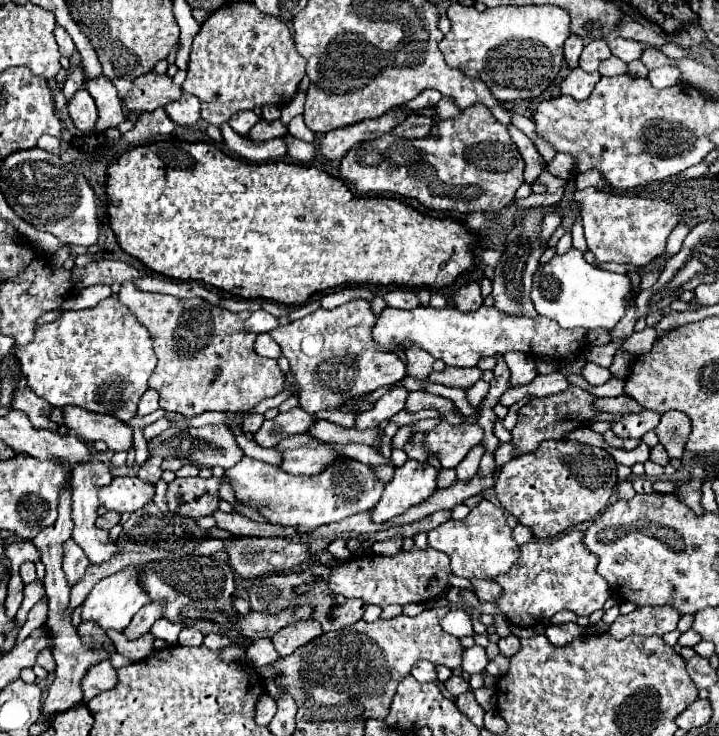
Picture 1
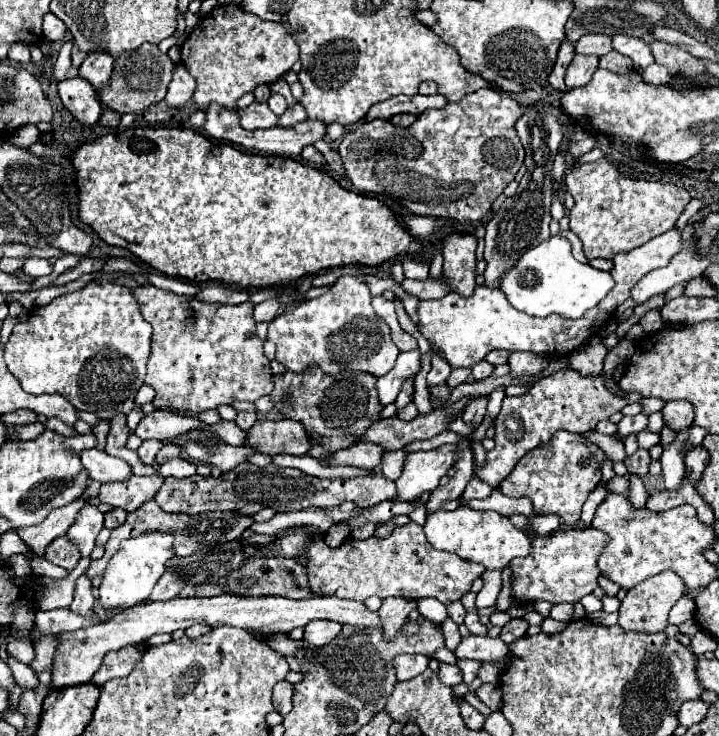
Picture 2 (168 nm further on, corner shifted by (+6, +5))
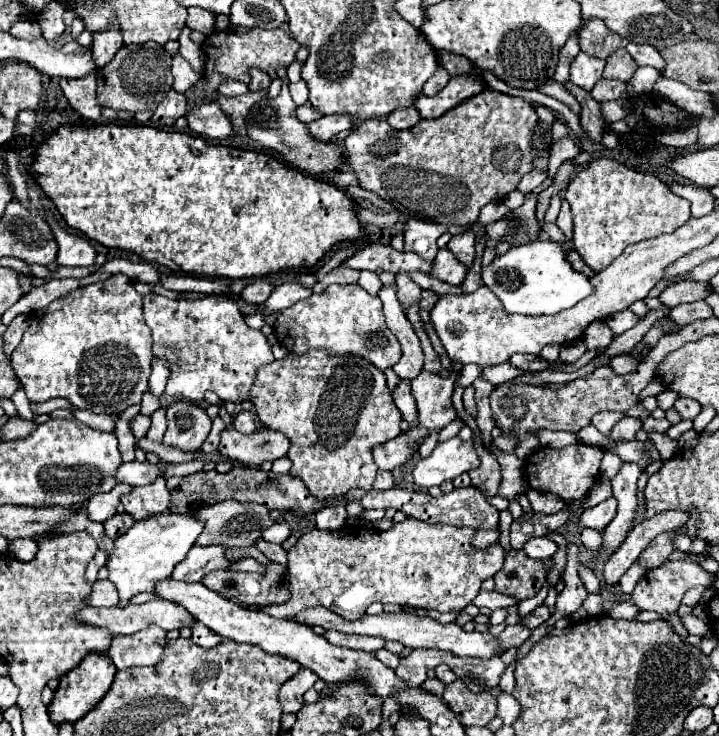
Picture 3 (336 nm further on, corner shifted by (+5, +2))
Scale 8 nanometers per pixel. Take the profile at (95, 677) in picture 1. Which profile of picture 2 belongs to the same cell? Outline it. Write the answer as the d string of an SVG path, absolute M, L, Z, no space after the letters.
M143 642L143 644L129 644L117 652L109 652L103 658L99 672L95 672L95 676L91 678L91 682L103 686L105 682L109 682L113 678L121 678L121 676L131 674L147 648L149 648L149 644Z

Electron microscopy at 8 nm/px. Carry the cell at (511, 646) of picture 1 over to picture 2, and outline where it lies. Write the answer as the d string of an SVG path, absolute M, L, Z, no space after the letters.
M515 618L515 620L511 620L511 622L507 622L507 624L503 626L503 630L501 630L501 640L507 642L507 644L511 644L511 642L515 642L517 638L525 636L527 628L529 628L529 624L527 624L523 618Z

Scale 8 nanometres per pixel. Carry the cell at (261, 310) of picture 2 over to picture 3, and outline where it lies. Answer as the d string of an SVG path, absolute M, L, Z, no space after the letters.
M282 283L278 285L272 295L264 301L264 309L262 315L272 315L272 313L280 313L288 307L292 307L294 303L298 303L300 299L306 299L312 295L312 289L306 289L298 283Z

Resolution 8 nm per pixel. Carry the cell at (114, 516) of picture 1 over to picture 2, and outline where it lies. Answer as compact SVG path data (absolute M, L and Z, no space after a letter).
M113 508L111 512L105 514L105 528L109 528L109 530L117 528L125 522L125 518L127 518L127 512L123 508Z

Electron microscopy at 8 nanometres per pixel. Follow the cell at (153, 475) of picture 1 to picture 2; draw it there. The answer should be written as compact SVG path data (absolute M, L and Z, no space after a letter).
M143 440L143 444L141 444L141 448L137 450L137 454L139 454L139 458L141 458L145 464L151 464L151 462L155 460L155 454L157 454L161 448L163 448L163 442L159 442L159 440Z

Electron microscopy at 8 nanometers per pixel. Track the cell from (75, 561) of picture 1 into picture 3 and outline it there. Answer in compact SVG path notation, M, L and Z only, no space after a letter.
M116 485L112 491L108 493L98 493L94 495L88 503L86 503L86 511L88 511L88 519L104 523L106 519L110 519L116 513L116 507L120 503L120 495L132 491L132 487L128 485Z

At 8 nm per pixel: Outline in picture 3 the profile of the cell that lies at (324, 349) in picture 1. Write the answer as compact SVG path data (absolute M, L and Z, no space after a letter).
M356 283L330 285L320 295L310 295L300 303L276 315L274 335L282 347L294 355L304 355L310 349L326 349L328 355L360 355L380 371L394 367L400 359L400 343L384 323L382 303L378 297L368 295Z

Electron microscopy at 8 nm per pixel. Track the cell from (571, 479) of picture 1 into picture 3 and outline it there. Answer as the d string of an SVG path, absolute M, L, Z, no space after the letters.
M582 443L578 445L570 445L566 449L544 449L542 453L536 453L528 463L526 463L526 473L528 473L528 481L530 487L542 493L554 493L558 495L564 503L572 503L572 501L580 501L584 499L584 495L588 493L588 489L592 487L592 483L598 481L600 477L600 461L604 451L600 447L592 447L592 445L582 445L582 449L578 449Z

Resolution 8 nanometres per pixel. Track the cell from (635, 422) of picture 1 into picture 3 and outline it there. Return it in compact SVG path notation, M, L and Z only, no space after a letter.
M646 417L646 419L640 419L640 423L642 423L642 429L646 431L646 433L652 433L652 431L666 431L668 427L670 427L670 423L666 421L666 419L662 419L662 421L656 421L654 417Z

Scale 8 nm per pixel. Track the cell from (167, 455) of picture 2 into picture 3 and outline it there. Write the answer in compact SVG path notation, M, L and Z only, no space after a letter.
M176 401L166 411L168 429L164 435L164 445L176 447L184 453L192 453L202 447L210 433L212 421L206 411L188 401Z

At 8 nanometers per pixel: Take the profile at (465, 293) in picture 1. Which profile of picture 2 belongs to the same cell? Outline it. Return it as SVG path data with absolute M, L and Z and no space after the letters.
M451 234L443 244L443 276L451 290L459 292L461 296L471 296L475 288L475 248L477 238L473 234Z

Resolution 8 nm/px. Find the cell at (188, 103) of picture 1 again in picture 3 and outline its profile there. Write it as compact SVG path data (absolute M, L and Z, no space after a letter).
M174 55L172 59L174 59L172 61L172 75L174 75L172 89L180 91L180 93L186 93L200 81L200 77L198 77L198 73L190 67L190 63L184 57Z

